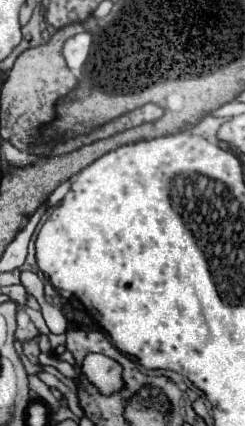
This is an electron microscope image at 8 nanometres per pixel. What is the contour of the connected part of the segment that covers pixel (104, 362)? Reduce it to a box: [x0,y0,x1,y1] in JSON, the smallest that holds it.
[78,353,124,395]

